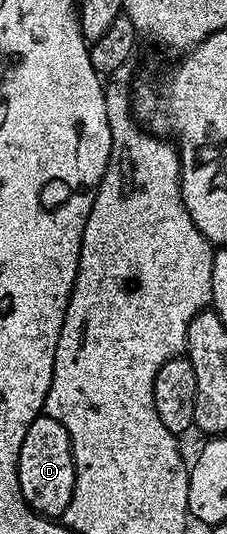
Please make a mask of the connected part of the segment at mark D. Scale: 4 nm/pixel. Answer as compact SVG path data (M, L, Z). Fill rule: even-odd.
M36 416L34 422L30 422L30 430L26 430L26 438L22 438L22 450L18 454L16 469L22 498L29 508L37 516L63 517L66 506L70 506L76 485L76 467L66 426L49 416Z

